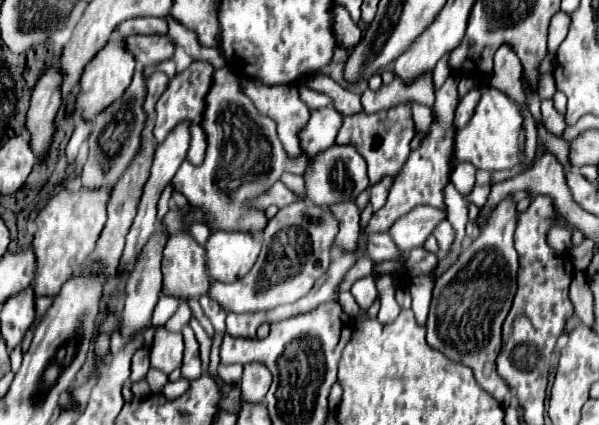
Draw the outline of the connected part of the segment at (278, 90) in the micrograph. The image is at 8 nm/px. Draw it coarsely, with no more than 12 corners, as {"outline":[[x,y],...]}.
{"outline":[[243,78],[263,114],[277,120],[289,156],[301,156],[297,132],[309,108],[293,84],[265,86]]}

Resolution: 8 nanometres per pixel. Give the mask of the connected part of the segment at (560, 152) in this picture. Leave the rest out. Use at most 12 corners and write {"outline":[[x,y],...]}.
{"outline":[[537,122],[539,142],[547,144],[565,168],[569,168],[569,142],[547,132],[543,122]]}

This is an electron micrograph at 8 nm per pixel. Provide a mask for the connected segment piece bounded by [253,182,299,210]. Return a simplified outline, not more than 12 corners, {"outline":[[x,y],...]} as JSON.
{"outline":[[283,182],[253,204],[261,210],[275,204],[279,208],[299,200]]}

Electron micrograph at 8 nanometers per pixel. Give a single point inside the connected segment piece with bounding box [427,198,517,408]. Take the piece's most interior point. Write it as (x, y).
(470, 301)

